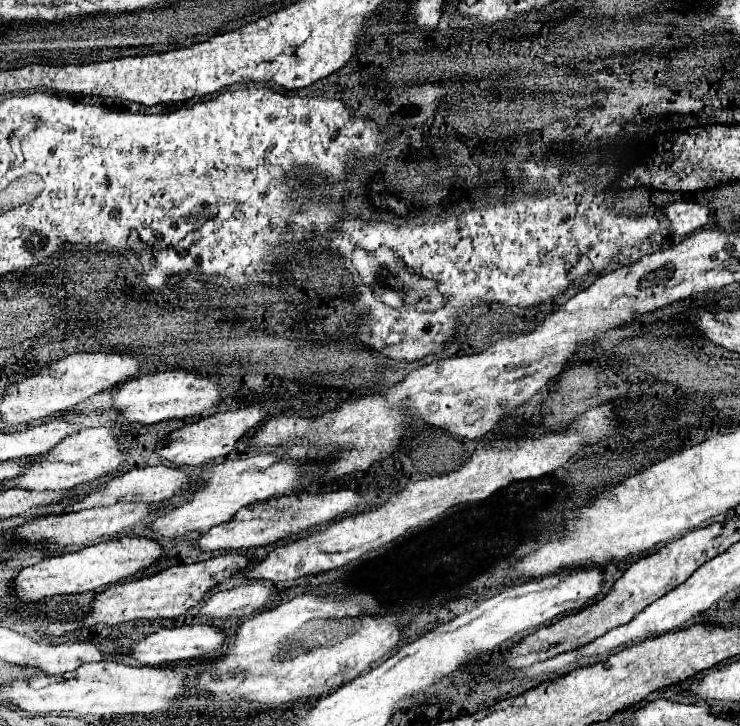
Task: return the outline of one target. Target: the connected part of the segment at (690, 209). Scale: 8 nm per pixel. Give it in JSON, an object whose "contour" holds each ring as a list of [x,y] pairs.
{"contour":[[[676,201],[670,205],[662,205],[660,211],[668,219],[668,235],[670,237],[688,237],[694,231],[708,225],[716,225],[716,219],[708,211],[708,207],[692,201]]]}

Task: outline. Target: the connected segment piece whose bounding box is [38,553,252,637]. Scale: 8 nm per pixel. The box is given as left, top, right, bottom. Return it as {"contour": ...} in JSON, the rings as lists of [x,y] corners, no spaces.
{"contour":[[[220,553],[220,555],[210,557],[208,561],[200,561],[200,563],[192,563],[192,565],[174,565],[160,573],[142,577],[142,579],[112,585],[104,593],[96,595],[92,611],[88,613],[88,617],[82,623],[50,623],[50,625],[40,627],[38,633],[44,637],[60,637],[78,627],[90,627],[96,623],[114,625],[114,623],[132,621],[132,619],[166,619],[166,617],[178,619],[178,617],[190,613],[200,603],[204,603],[208,593],[212,593],[222,581],[230,579],[238,571],[244,571],[250,565],[250,561],[252,561],[250,555]]]}

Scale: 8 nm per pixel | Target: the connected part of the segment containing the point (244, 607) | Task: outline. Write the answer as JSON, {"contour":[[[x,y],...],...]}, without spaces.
{"contour":[[[260,583],[240,585],[230,591],[212,593],[210,599],[204,603],[204,607],[200,609],[200,613],[210,619],[246,617],[252,615],[254,611],[260,611],[268,603],[270,595],[272,595],[270,589]]]}

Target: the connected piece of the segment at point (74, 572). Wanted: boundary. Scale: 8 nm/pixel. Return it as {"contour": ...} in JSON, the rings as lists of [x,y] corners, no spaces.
{"contour":[[[124,535],[120,539],[102,541],[98,545],[90,545],[86,549],[76,551],[76,553],[66,553],[60,557],[44,559],[32,567],[26,567],[16,575],[12,587],[14,587],[14,593],[24,603],[34,603],[44,597],[94,591],[98,587],[118,583],[126,577],[132,577],[136,573],[144,571],[146,567],[158,563],[162,557],[164,557],[164,547],[156,539]]]}

